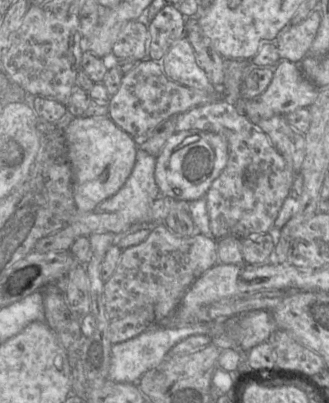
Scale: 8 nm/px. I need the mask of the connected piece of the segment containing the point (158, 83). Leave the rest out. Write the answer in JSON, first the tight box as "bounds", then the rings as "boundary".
{"bounds":[108,57,218,146],"boundary":[[[148,57],[140,61],[133,69],[126,73],[121,80],[117,93],[108,101],[108,116],[122,130],[128,133],[138,146],[146,140],[157,125],[170,117],[186,112],[196,106],[209,104],[218,100],[217,95],[208,95],[204,92],[183,86],[169,79],[163,72],[161,64]]]}

